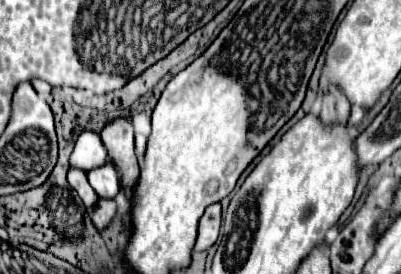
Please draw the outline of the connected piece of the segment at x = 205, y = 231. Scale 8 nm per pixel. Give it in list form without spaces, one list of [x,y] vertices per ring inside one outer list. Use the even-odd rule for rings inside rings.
[[[214,203],[206,209],[204,217],[200,219],[200,227],[198,227],[198,239],[194,245],[194,251],[206,251],[210,249],[216,239],[218,239],[218,231],[220,231],[220,223],[222,223],[222,215],[220,215],[220,203]]]

